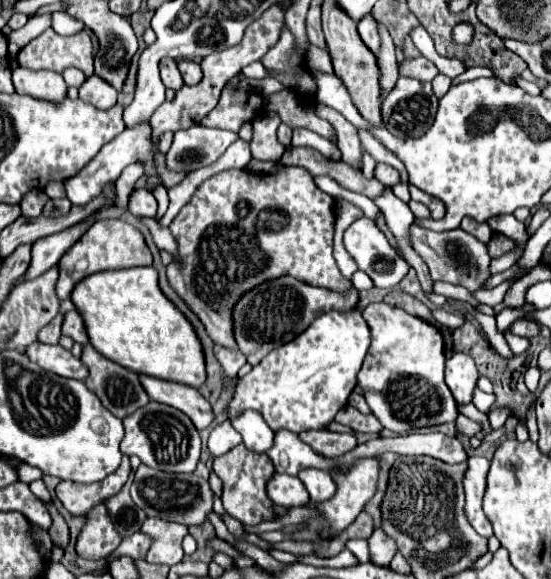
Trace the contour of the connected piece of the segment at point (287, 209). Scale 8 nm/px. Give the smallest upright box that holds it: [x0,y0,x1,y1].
[168,166,352,348]

